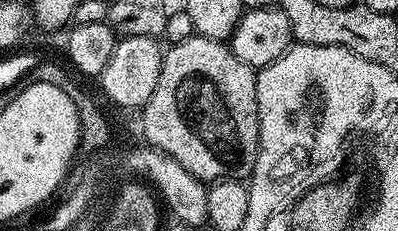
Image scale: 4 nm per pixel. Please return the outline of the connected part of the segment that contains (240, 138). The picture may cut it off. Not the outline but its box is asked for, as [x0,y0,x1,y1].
[141,36,258,184]

